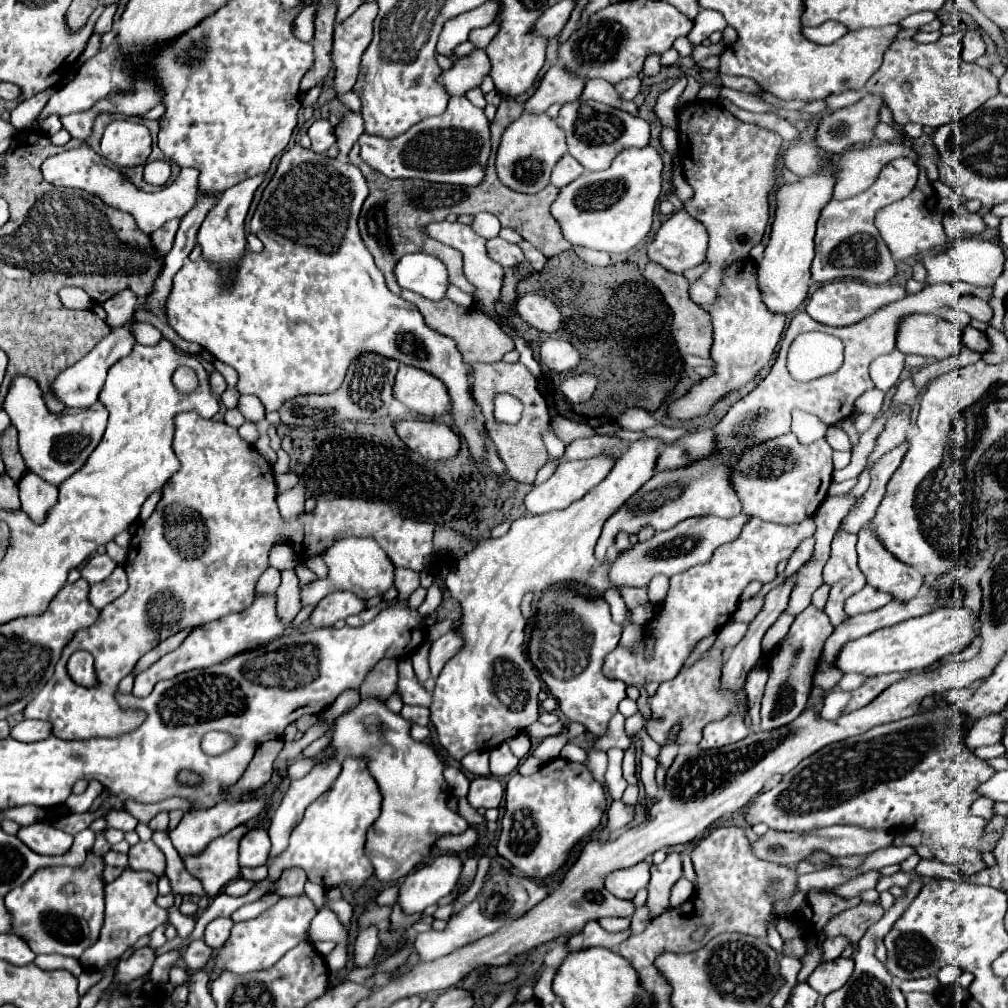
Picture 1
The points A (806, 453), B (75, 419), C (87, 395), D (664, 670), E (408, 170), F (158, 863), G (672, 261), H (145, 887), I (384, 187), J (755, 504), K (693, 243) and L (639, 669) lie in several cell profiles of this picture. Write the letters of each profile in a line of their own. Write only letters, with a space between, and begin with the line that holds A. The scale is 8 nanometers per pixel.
A J
B
C
D L
E
F
G K
H
I

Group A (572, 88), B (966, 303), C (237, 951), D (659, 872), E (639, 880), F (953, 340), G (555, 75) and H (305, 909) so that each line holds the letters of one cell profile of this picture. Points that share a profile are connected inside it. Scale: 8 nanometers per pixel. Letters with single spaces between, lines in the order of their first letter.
A G
B
C H
D
E
F

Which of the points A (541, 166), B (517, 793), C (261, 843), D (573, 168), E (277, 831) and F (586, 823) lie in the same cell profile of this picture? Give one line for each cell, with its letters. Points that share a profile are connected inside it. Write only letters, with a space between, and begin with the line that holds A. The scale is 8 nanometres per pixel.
A
B F
C
D
E

